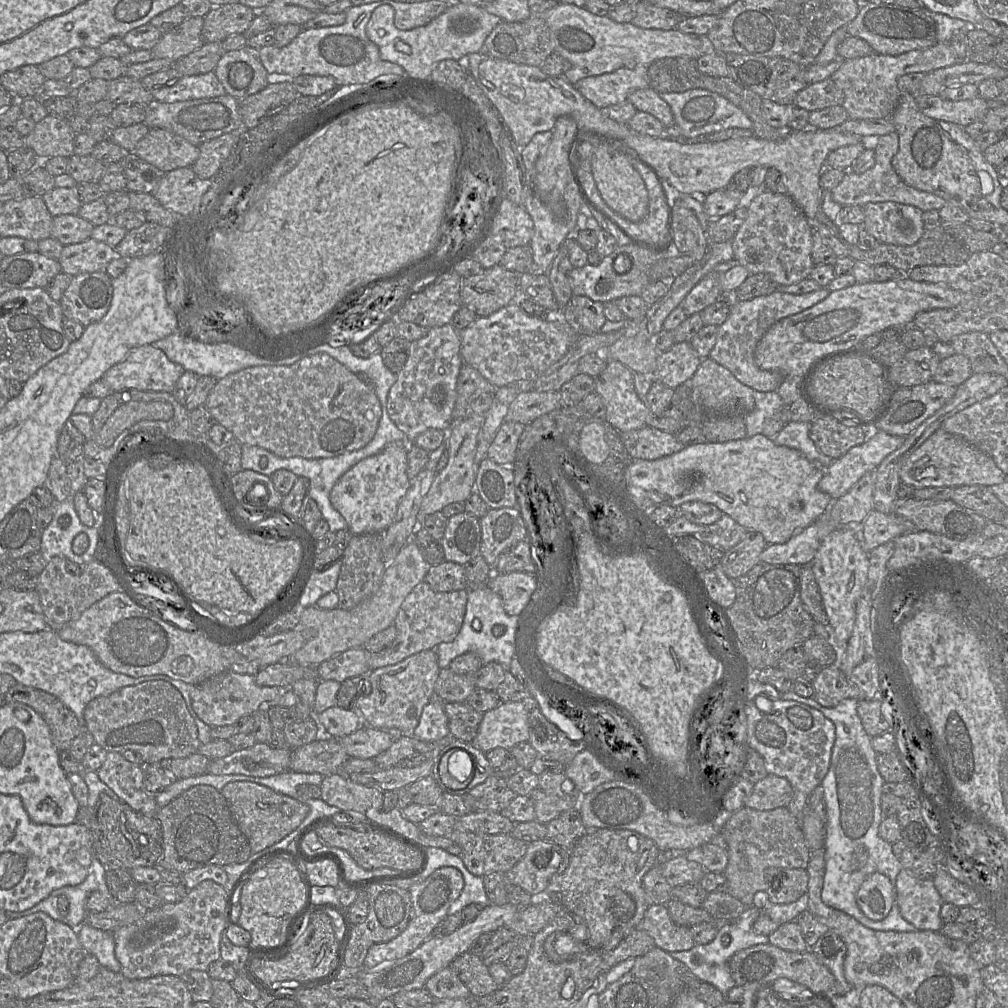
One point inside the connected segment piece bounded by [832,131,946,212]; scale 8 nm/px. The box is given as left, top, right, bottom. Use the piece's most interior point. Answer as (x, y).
(881, 183)

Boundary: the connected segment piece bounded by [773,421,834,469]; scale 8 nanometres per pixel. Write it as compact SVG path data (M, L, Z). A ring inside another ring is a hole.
M790 421L773 438L780 446L800 451L809 461L827 469L834 459L823 454L809 436L810 423Z

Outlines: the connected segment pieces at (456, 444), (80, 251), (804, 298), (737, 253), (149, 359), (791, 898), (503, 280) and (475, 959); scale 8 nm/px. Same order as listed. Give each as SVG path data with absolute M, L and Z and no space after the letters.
M484 415L471 416L461 422L455 422L447 431L447 448L449 459L446 467L435 475L429 491L424 497L418 511L418 525L430 514L441 511L453 502L464 502L473 492L478 464L475 454L478 434L484 421Z
M90 237L81 243L64 246L58 261L62 272L75 276L103 271L116 257L115 248Z
M828 288L806 293L790 294L778 290L751 300L739 300L730 311L725 322L718 327L717 339L710 358L727 368L741 383L758 392L777 391L784 375L776 371L761 369L755 362L755 349L769 328L779 320L800 313L829 295Z
M767 190L755 194L750 200L748 204L748 216L732 239L733 258L735 262L746 268L749 274L768 274L779 286L796 284L810 276L815 266L812 260L812 247L812 223L806 218L801 209L787 195L776 194Z
M146 344L132 348L121 362L112 366L103 375L102 380L111 389L111 392L136 389L172 393L184 371L180 364L170 361L162 350L152 344Z
M769 867L773 883L779 883L779 890L767 888L768 902L771 904L791 904L808 891L809 875L806 869Z
M500 264L483 269L477 275L462 279L460 296L462 304L472 309L477 317L488 316L518 300L519 274L505 269Z
M470 951L455 958L450 967L467 986L473 999L489 995L499 988L481 956Z

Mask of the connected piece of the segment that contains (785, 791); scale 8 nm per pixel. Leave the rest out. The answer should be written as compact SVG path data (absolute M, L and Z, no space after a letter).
M769 774L754 784L752 794L745 801L745 807L769 811L788 807L793 798L793 789L783 777Z

